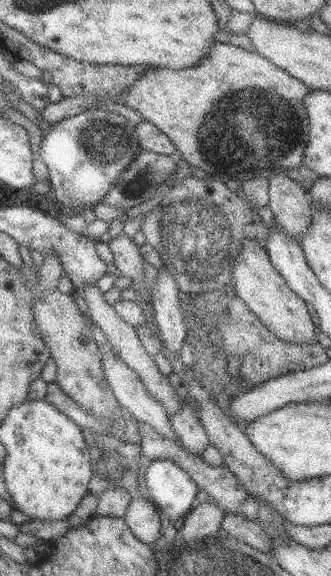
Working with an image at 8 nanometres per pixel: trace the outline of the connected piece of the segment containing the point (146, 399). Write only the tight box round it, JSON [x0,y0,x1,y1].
[102,348,177,443]

